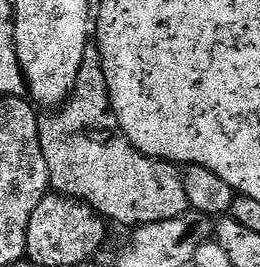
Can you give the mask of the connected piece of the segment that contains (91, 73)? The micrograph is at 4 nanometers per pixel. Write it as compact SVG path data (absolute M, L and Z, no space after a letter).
M87 47L84 54L84 62L80 66L80 74L76 74L76 82L74 88L65 104L61 105L57 110L49 113L50 120L46 118L39 119L38 129L40 130L40 144L44 150L44 158L48 160L48 174L50 175L51 189L59 196L67 196L69 200L79 200L82 204L87 204L88 207L97 212L103 220L111 225L123 224L126 230L133 230L137 227L143 228L148 226L153 220L156 222L168 222L168 218L180 218L180 214L184 214L190 208L188 196L184 194L184 184L175 165L169 164L166 160L158 160L155 156L146 156L143 152L137 152L132 146L132 142L128 142L128 138L118 129L118 120L114 116L114 111L110 108L110 95L106 90L106 79L102 70L102 60L98 57L97 47Z

